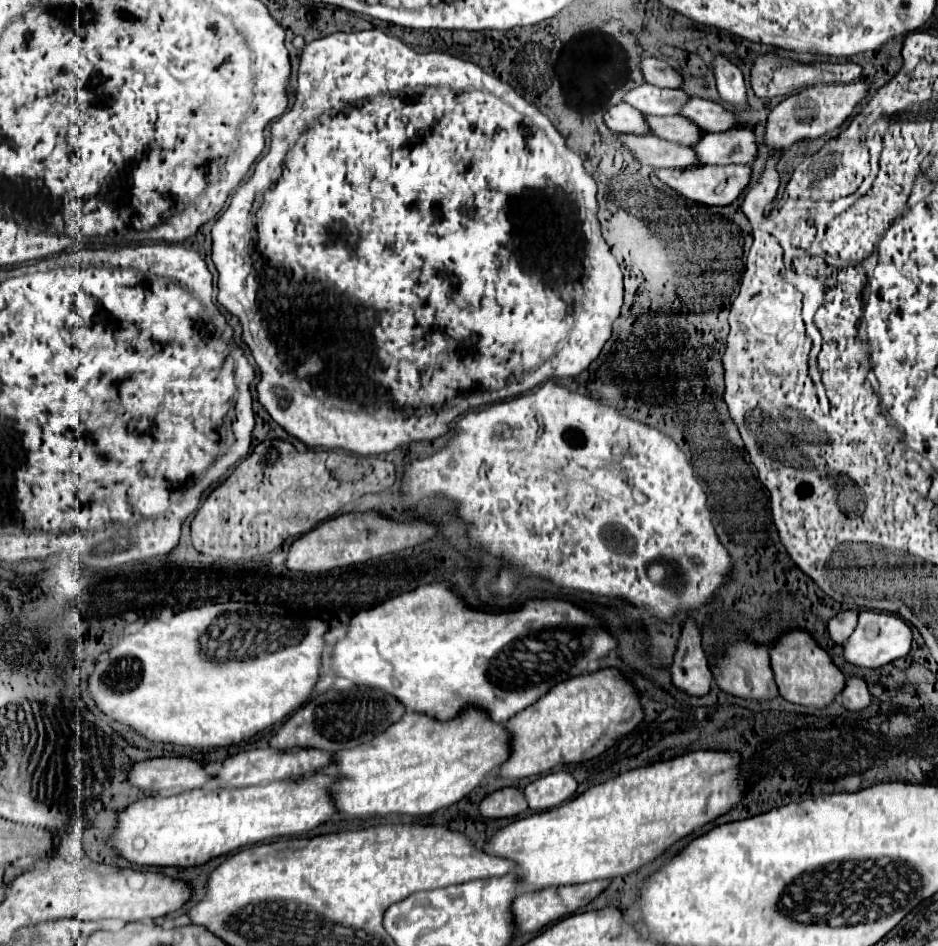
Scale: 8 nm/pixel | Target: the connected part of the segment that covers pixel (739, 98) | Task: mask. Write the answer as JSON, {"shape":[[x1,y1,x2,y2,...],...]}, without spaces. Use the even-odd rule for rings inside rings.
{"shape":[[721,53,713,59,713,73,717,79,717,91,723,101,729,101,735,107,745,105,745,81,737,65,733,65,727,57]]}

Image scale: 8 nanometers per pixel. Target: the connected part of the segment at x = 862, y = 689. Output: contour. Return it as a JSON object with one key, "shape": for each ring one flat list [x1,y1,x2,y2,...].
{"shape":[[849,677,845,687,841,689,841,701,847,709,851,711,857,711,857,709,863,709,869,705,871,701,871,695,867,691,867,683,861,679,861,677]]}

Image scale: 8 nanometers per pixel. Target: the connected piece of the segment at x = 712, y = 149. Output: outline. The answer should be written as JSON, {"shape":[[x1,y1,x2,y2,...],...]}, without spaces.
{"shape":[[735,129,725,133,705,133,695,145,701,165,731,165,753,163,759,155,759,145,753,129]]}

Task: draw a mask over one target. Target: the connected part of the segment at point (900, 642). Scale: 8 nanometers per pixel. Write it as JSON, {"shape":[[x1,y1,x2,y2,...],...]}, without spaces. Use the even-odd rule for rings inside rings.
{"shape":[[863,611,859,615,857,629,845,643,845,661,853,663,857,667,877,669,877,667,883,667,895,659,905,657,911,651,911,641,913,641,911,627,897,615,879,613,879,611]]}

